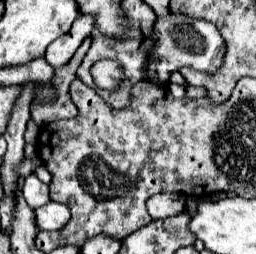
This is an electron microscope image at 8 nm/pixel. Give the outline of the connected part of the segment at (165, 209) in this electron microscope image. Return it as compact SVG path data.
M156 194L148 200L148 212L154 220L178 216L186 210L182 194Z

